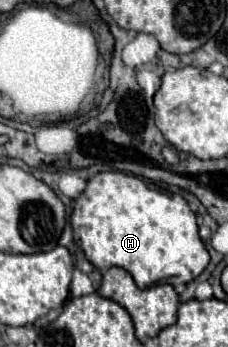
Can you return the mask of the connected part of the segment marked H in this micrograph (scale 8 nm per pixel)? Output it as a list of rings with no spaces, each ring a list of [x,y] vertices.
[[[104,171],[90,179],[82,195],[74,201],[70,223],[74,229],[74,239],[80,243],[86,259],[94,267],[98,267],[100,271],[106,271],[110,267],[122,267],[134,277],[138,287],[150,287],[172,277],[174,283],[194,281],[210,263],[210,255],[198,237],[196,215],[190,211],[184,197],[176,193],[152,191],[142,179],[128,173]]]

